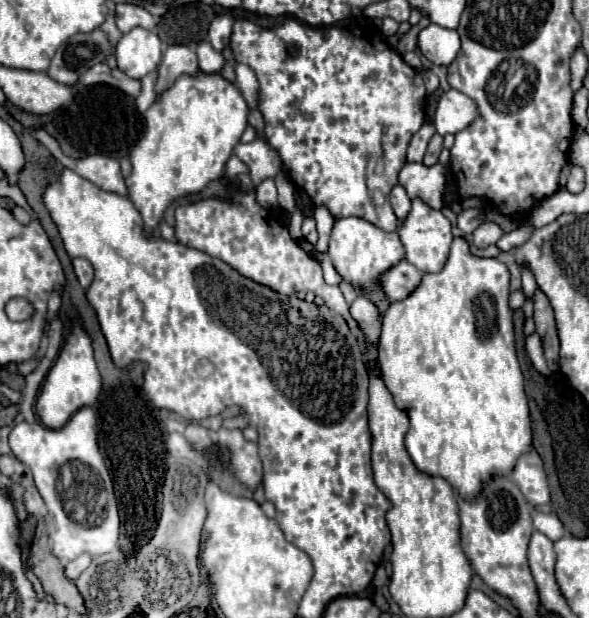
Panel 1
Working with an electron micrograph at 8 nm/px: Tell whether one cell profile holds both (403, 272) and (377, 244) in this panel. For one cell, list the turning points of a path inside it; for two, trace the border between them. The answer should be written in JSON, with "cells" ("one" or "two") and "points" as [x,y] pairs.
{"cells":"two","points":[[390,303],[376,279],[379,277],[379,274],[386,272],[391,266],[398,264],[404,259]]}

